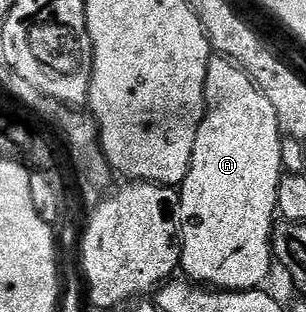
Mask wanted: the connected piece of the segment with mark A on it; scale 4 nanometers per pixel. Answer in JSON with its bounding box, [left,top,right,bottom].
[176,55,284,292]

